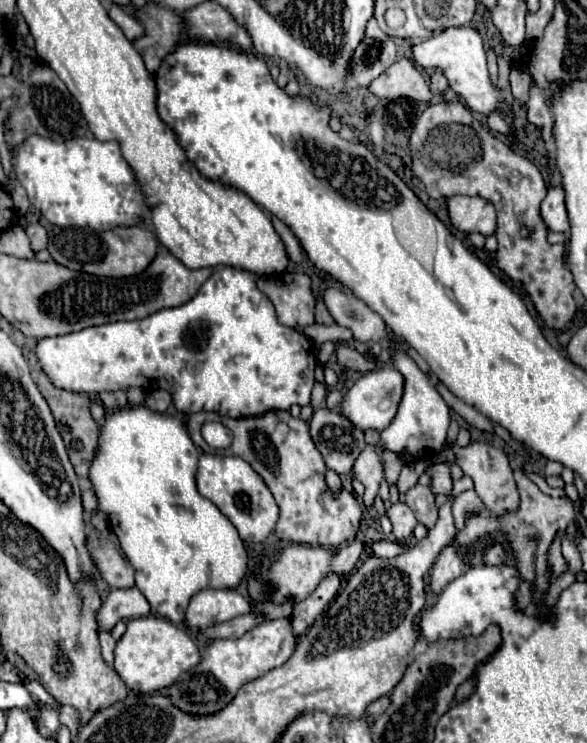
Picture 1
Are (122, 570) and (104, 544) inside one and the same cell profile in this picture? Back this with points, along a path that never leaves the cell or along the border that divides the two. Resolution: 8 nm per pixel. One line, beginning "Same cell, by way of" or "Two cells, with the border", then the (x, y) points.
Same cell, by way of (114, 557)

